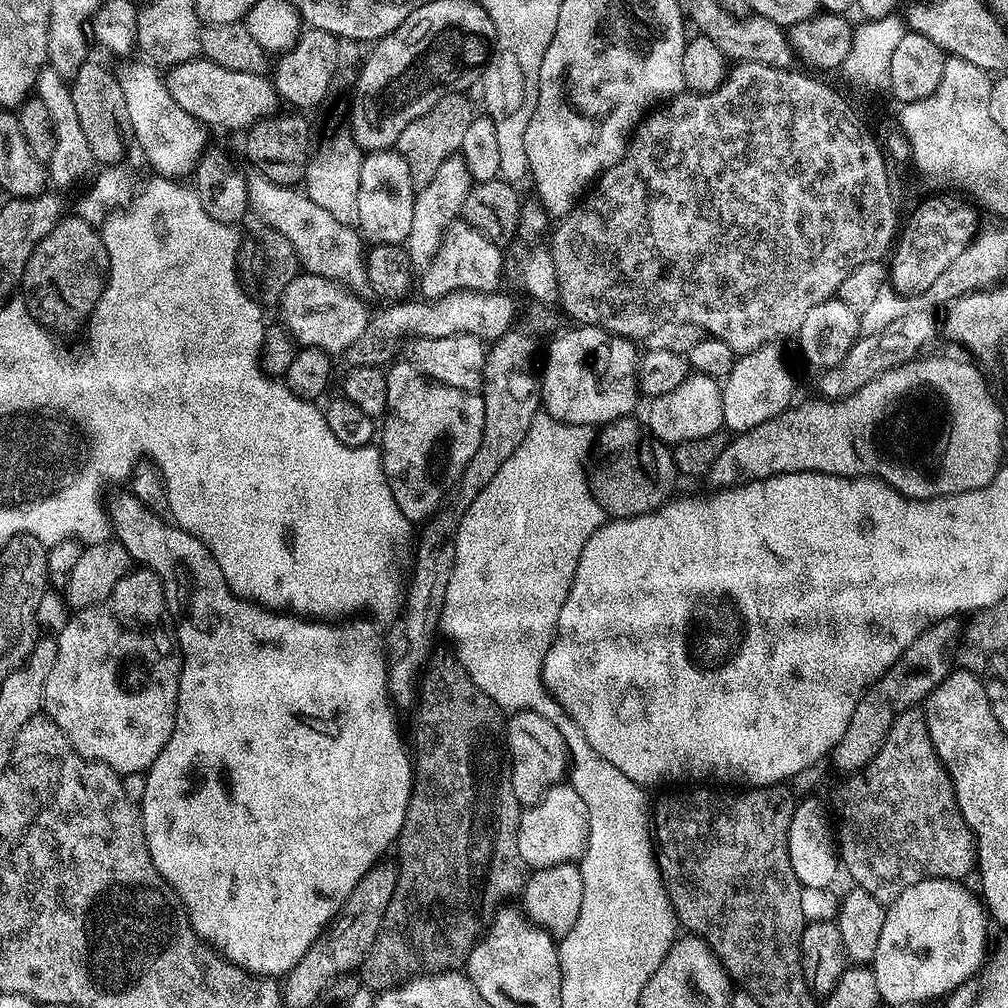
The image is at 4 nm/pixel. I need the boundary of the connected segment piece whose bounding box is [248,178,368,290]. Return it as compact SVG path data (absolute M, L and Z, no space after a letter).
M256 178L248 185L249 209L267 227L273 228L290 242L305 273L334 280L349 290L360 290L368 283L366 244L359 231L350 225L342 225L309 196L300 190L289 190L283 184L271 184Z

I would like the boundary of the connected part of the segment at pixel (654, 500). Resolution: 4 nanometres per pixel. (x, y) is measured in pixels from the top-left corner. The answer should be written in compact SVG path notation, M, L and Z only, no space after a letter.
M625 418L603 425L598 432L598 443L594 448L596 473L591 473L590 487L594 499L612 518L644 516L647 512L656 511L673 495L672 479L677 479L678 473L672 460L672 452L664 450L660 460L653 462L651 476L644 469L644 456L640 453L640 428L642 432L641 421L639 424L636 418Z

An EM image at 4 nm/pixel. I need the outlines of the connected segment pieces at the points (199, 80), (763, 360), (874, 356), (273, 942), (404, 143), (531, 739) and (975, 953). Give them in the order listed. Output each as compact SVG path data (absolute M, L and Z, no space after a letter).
M203 58L171 65L166 72L166 83L180 108L205 126L220 123L224 128L247 130L259 120L277 115L279 108L276 107L282 104L275 83L267 75L226 70Z
M763 344L758 350L743 353L737 359L734 370L722 384L723 427L729 433L749 432L754 426L762 426L770 418L788 411L792 400L792 372L780 353L781 345Z
M910 312L906 316L897 315L883 332L881 344L874 344L873 337L862 336L846 354L846 358L838 365L825 369L821 373L820 388L829 399L843 399L861 389L866 382L872 381L886 369L895 368L899 364L913 359L926 342L938 334L938 320L930 312Z
M131 491L118 493L116 500L109 499L106 508L111 513L111 531L129 557L133 561L140 560L136 562L158 574L168 610L175 620L174 636L182 657L176 725L170 734L170 742L162 746L162 754L158 754L148 767L145 796L139 802L150 858L158 874L162 874L165 882L180 895L180 901L188 910L188 920L204 943L211 944L225 960L239 964L253 976L283 977L343 909L344 900L356 883L383 857L380 855L391 844L393 847L404 825L408 799L412 796L413 757L407 747L404 749L404 742L396 729L397 713L387 690L385 653L380 653L379 646L368 637L364 628L340 628L344 626L273 612L271 608L263 608L261 604L234 595L209 548L197 536L191 536L163 515L153 513Z
M447 92L442 99L434 102L430 110L426 110L426 114L414 118L414 122L410 122L406 130L402 130L402 134L395 142L395 151L400 152L402 158L406 158L412 184L418 190L428 185L430 178L434 178L438 166L442 166L446 158L459 153L462 138L466 135L466 126L470 126L474 115L471 102L464 96L467 95Z
M517 712L507 721L506 752L510 757L512 789L522 806L531 806L538 803L545 792L555 788L557 784L565 779L566 773L570 768L568 747L562 738L562 734L558 734L558 726L554 726L554 722L550 722L537 712Z
M923 880L902 890L902 894L887 905L882 922L882 938L878 938L878 950L870 965L881 1001L885 1005L920 1004L923 1000L939 1001L947 997L959 984L966 983L984 968L989 951L988 924L990 916L981 897L964 887L963 883L955 880Z

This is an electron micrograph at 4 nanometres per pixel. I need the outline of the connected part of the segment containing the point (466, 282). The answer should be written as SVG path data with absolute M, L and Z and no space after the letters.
M453 222L444 229L443 239L440 240L432 259L423 265L424 273L418 276L418 292L424 298L435 298L456 292L460 288L470 288L474 292L495 292L501 287L500 275L504 272L504 256L501 245L495 244L488 236L483 236L469 224Z

